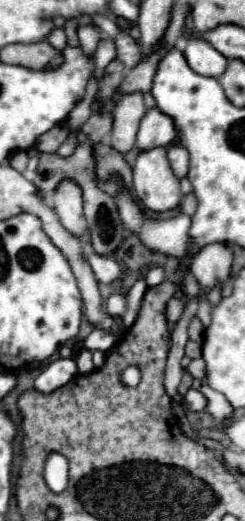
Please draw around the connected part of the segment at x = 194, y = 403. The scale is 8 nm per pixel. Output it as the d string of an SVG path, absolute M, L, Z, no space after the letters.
M189 388L189 390L187 390L187 394L183 396L183 402L187 404L187 408L189 408L191 412L201 412L201 410L205 410L205 406L207 406L205 396L203 396L199 390L195 390L195 388Z

